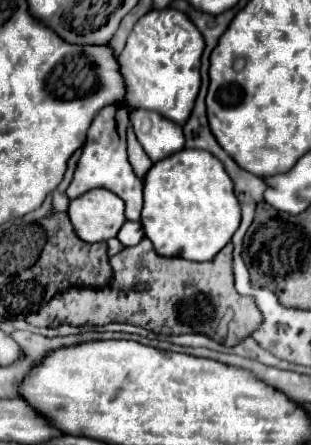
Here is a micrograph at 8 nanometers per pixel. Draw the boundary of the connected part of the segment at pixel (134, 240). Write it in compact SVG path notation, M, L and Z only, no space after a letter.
M125 222L117 234L117 238L121 240L123 246L135 246L143 240L145 232L143 232L143 226L141 222Z

